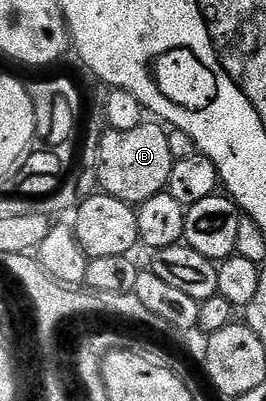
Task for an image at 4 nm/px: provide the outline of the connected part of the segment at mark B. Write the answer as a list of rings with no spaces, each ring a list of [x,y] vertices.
[[[145,120],[137,128],[129,128],[129,132],[108,129],[106,133],[99,138],[99,163],[95,166],[98,189],[102,193],[123,202],[140,204],[166,191],[175,157],[169,152],[167,130],[158,121]]]

